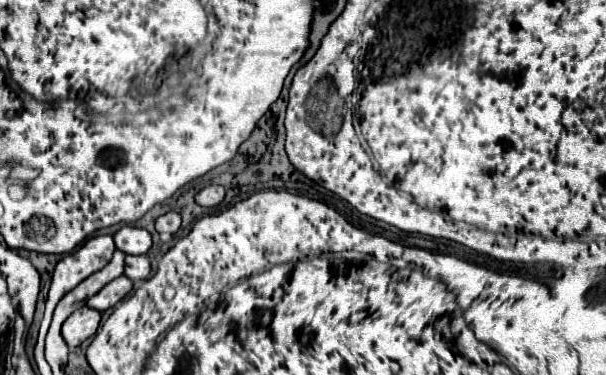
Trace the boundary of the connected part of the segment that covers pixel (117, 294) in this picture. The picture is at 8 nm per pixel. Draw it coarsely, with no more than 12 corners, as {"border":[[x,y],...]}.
{"border":[[125,275],[89,297],[89,307],[105,311],[133,289]]}

